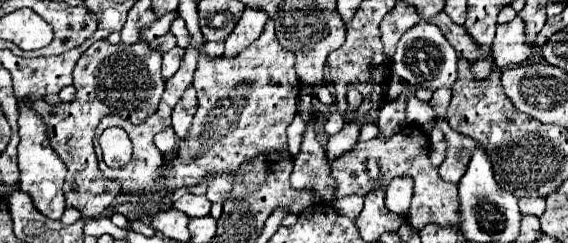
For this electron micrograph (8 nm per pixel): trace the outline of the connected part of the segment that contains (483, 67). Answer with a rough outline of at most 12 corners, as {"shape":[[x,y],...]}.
{"shape":[[487,54],[479,62],[473,62],[473,74],[483,80],[491,72],[493,58]]}

